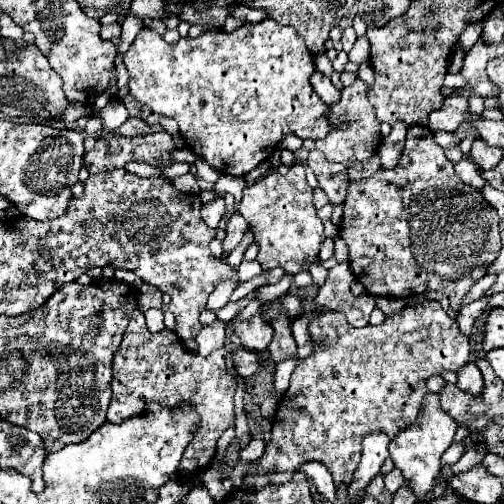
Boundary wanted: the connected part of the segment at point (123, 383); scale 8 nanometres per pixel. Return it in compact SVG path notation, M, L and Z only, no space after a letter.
M137 309L123 333L123 341L113 357L113 397L107 411L109 423L121 423L133 415L141 415L149 401L157 401L161 405L169 405L169 409L177 409L181 403L187 403L199 415L199 425L193 431L193 441L189 441L187 451L183 453L179 473L173 477L183 481L201 479L203 471L215 459L217 439L223 431L235 423L233 413L233 385L235 381L225 371L225 349L211 353L209 357L201 357L181 343L181 339L163 329L161 333L149 333L143 313Z

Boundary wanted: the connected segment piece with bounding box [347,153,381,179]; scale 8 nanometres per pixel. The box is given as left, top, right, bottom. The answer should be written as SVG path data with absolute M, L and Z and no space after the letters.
M375 153L373 157L369 157L369 161L361 161L361 163L355 163L351 167L347 167L347 173L349 173L351 179L365 179L373 171L377 171L379 167L381 167L381 161L379 161L379 155Z

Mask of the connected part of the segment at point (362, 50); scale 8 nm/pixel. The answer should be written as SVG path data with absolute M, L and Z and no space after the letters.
M359 37L355 41L353 49L349 51L349 61L357 63L357 65L369 61L369 41L367 41L367 37Z

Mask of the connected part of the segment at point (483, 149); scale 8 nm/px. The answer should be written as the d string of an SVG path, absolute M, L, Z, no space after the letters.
M475 139L473 147L471 147L471 159L477 163L477 167L481 171L491 171L503 159L503 149L491 147L485 141Z

